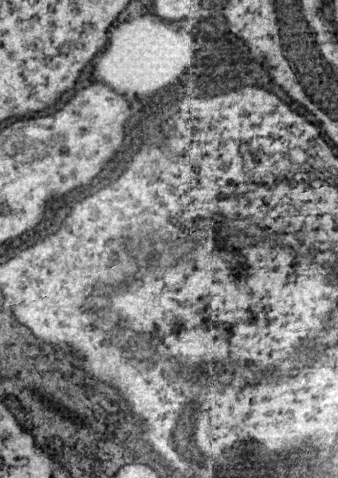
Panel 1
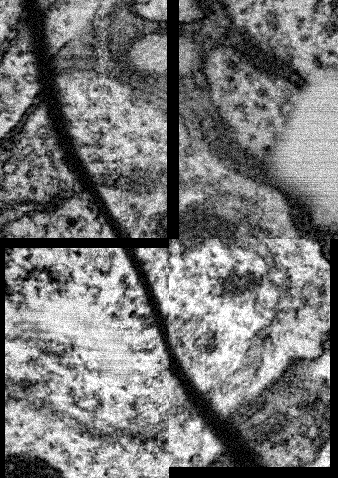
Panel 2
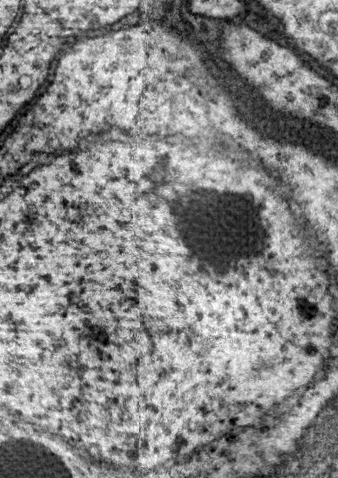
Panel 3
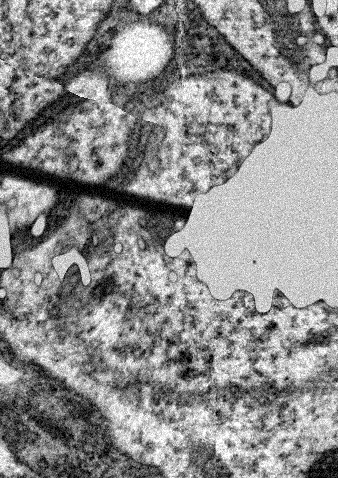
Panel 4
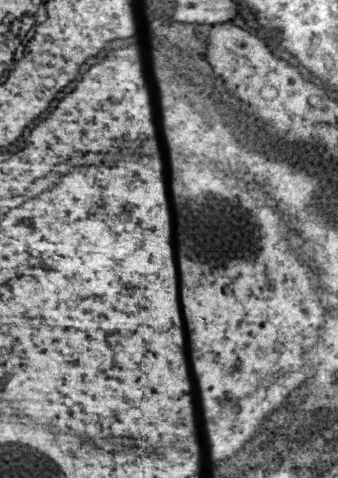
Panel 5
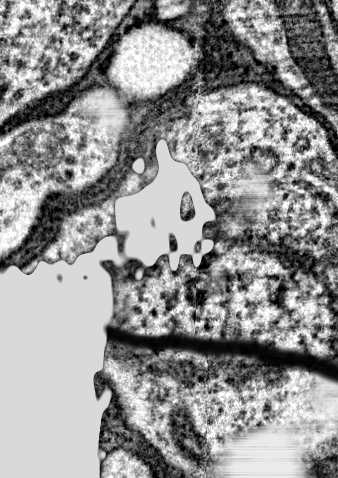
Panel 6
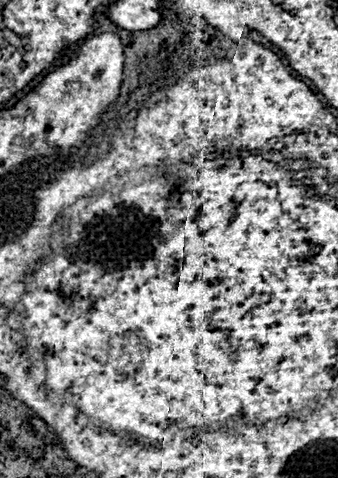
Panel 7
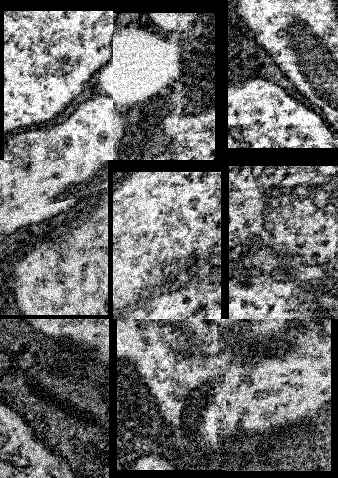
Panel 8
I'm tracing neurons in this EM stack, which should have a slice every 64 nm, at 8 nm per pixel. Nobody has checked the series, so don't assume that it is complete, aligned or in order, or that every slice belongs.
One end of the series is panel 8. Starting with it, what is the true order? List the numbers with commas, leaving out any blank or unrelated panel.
8, 1, 6, 4, 2, 7, 5, 3

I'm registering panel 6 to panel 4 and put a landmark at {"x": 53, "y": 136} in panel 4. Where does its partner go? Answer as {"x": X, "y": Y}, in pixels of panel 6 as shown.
{"x": 39, "y": 121}

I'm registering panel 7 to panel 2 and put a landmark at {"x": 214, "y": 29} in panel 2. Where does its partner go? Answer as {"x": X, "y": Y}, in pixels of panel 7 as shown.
{"x": 117, "y": 35}

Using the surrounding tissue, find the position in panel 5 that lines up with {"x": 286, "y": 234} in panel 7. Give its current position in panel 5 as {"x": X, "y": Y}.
{"x": 77, "y": 248}

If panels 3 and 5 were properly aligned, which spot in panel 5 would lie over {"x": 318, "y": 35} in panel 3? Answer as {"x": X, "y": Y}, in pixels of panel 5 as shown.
{"x": 323, "y": 45}

